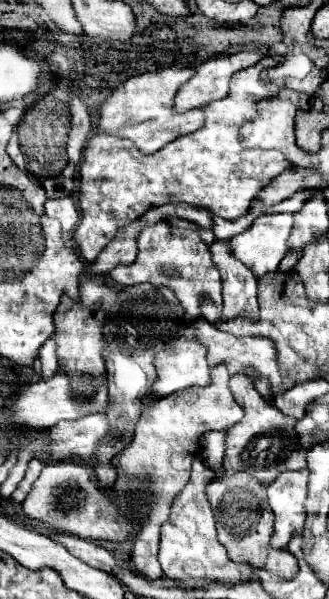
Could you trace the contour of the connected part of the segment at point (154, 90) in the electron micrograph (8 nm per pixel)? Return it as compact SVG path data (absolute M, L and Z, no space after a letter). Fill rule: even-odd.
M171 66L171 68L159 70L159 72L133 76L127 82L119 84L117 90L105 100L105 104L99 110L101 120L99 120L97 132L107 132L117 138L129 138L135 142L137 150L141 150L143 154L153 154L155 150L161 150L171 140L179 138L181 134L201 128L203 108L195 108L195 110L189 110L183 114L175 114L171 110L173 96L177 94L179 86L187 78L193 76L193 72L195 72L195 68Z

